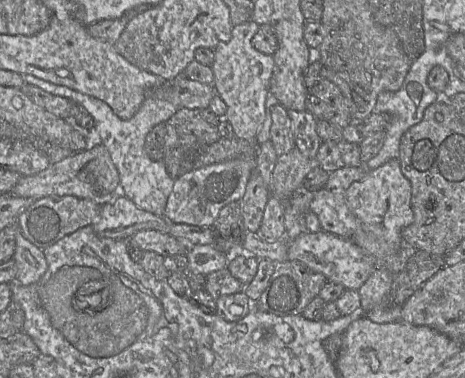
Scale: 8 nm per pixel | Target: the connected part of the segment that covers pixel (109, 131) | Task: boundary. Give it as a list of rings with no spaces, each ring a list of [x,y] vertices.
[[[22,74],[22,76],[27,84],[66,97],[83,106],[95,121],[95,136],[92,146],[103,143],[119,172],[119,194],[129,198],[137,207],[163,216],[175,179],[167,172],[160,151],[159,136],[163,136],[162,130],[165,129],[166,121],[179,110],[176,105],[162,97],[157,97],[159,92],[157,89],[153,89],[137,113],[131,119],[123,120],[114,113],[107,103],[98,98],[37,78],[31,74]]]

